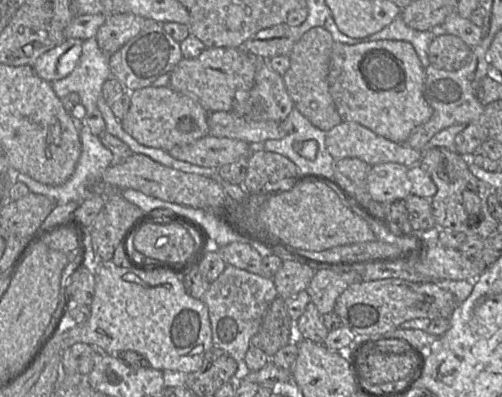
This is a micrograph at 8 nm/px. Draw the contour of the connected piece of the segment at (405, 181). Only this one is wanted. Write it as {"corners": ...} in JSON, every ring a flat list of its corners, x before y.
{"corners":[[383,163,371,167,367,177,368,192,380,204,405,200,410,195,408,167,398,163]]}

